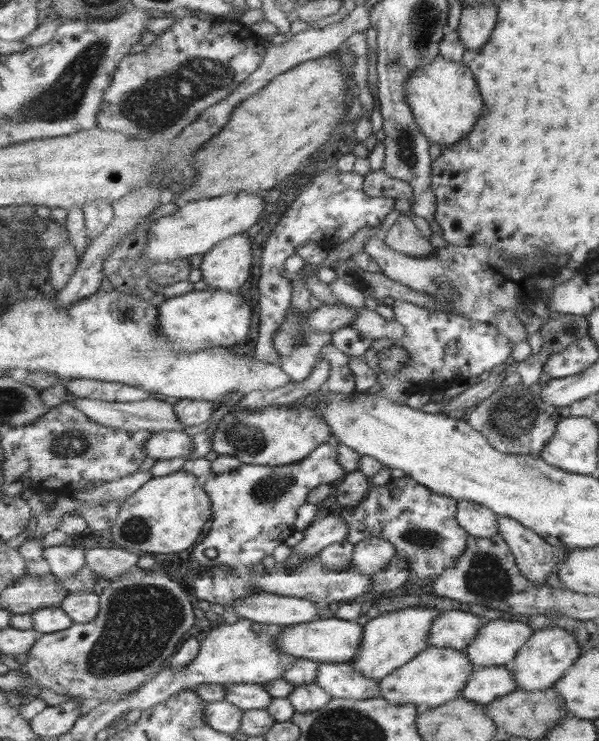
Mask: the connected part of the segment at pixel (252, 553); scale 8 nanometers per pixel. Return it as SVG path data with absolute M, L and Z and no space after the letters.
M329 443L319 446L311 456L295 465L286 466L258 466L243 464L236 470L225 474L212 473L207 477L205 489L213 499L212 526L206 536L192 550L193 559L196 559L201 567L216 567L227 565L236 568L248 568L258 565L265 556L271 556L279 544L285 544L285 540L295 532L295 524L299 514L299 508L307 503L308 493L312 488L332 482L343 482L348 475L347 470L339 464L339 446L337 443Z

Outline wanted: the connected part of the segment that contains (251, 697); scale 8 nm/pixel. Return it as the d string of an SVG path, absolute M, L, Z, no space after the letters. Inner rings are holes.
M233 682L233 684L225 684L225 689L227 689L225 699L245 710L267 709L267 706L273 702L273 695L265 685Z

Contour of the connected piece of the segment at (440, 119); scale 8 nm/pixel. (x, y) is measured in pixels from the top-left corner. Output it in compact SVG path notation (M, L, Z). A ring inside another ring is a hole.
M439 54L431 64L419 68L407 82L407 101L427 138L439 146L451 148L467 138L483 116L483 96L473 71L462 62L449 62Z

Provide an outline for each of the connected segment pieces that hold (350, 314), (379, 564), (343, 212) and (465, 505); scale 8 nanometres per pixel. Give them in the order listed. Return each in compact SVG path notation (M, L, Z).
M322 304L310 315L308 324L320 332L335 333L345 326L350 326L359 314L359 309L347 305Z
M369 537L359 541L355 546L355 554L351 558L352 568L361 573L375 574L389 566L397 554L397 547L385 538Z
M336 166L321 170L311 183L297 195L297 199L281 215L279 222L268 236L262 248L261 275L258 298L260 306L260 333L255 347L258 360L280 365L280 357L273 347L275 334L285 323L287 311L291 309L293 296L292 276L285 270L285 262L297 254L299 246L315 242L326 251L333 250L341 242L351 240L361 228L381 226L385 218L397 208L395 198L369 196L363 190L363 176L356 172L343 172Z
M468 500L458 501L459 524L475 537L491 537L501 534L499 528L499 515L494 510L479 503Z

